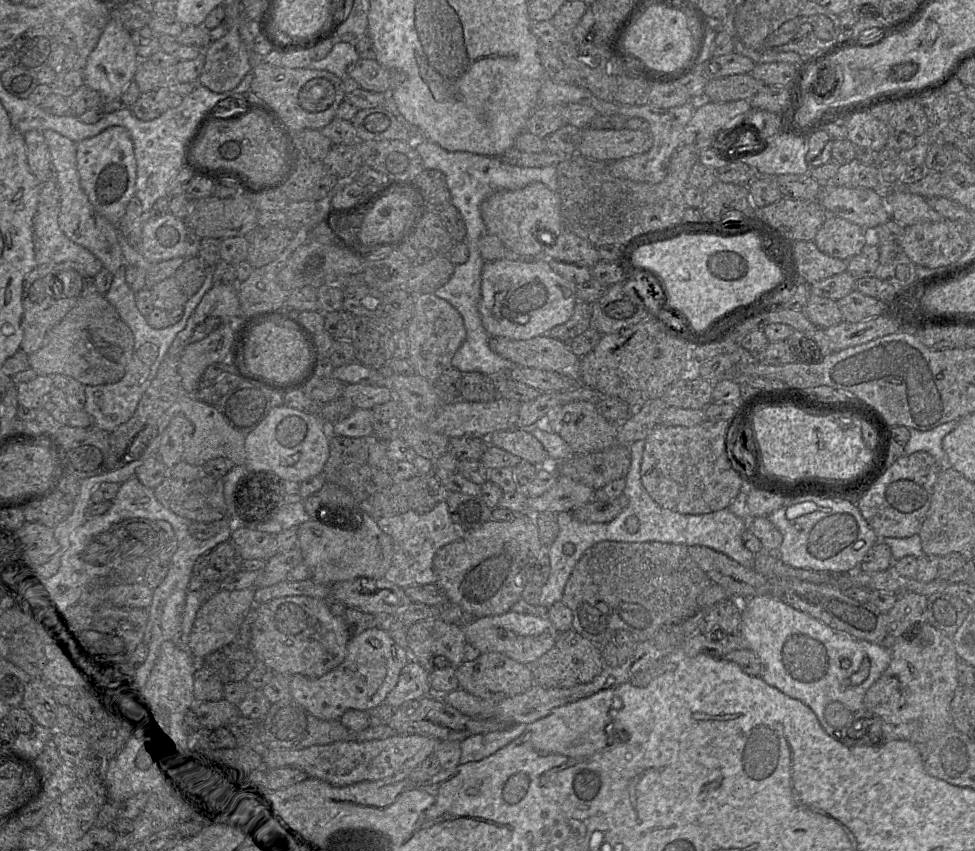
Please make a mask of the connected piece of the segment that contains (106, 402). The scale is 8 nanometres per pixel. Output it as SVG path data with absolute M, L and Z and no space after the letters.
M126 264L114 273L113 282L105 296L116 308L124 322L131 328L134 335L134 350L127 365L126 373L121 380L113 384L86 386L87 401L84 410L92 416L94 425L113 432L134 416L143 394L156 377L159 367L164 361L173 341L186 327L196 307L213 287L214 273L217 267L218 264L208 267L208 275L204 284L185 303L182 318L166 328L153 328L149 325L146 317L139 311L136 303L136 293L126 280Z

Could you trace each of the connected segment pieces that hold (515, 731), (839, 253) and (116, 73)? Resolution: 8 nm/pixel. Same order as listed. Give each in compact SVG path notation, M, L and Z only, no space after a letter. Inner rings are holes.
M517 724L502 731L471 736L460 742L461 764L481 761L520 737L529 724Z
M828 215L813 241L823 253L847 261L861 253L870 241L870 232L848 220Z
M115 20L109 21L95 48L87 57L84 83L99 92L105 100L120 100L120 96L130 82L139 64L139 56L132 41L131 32Z

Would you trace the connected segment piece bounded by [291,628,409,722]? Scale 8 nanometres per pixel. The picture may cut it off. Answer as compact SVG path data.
M381 628L366 630L352 636L346 659L335 670L321 677L291 676L292 702L328 722L340 722L352 710L370 712L386 702L408 662L406 650L388 632Z

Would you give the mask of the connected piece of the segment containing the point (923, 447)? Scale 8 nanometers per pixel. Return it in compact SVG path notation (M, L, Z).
M951 420L928 431L910 429L910 439L904 445L904 454L910 455L918 451L925 451L942 465L942 469L944 466L949 466L947 465L947 457L942 446L942 440L958 424L959 420Z

